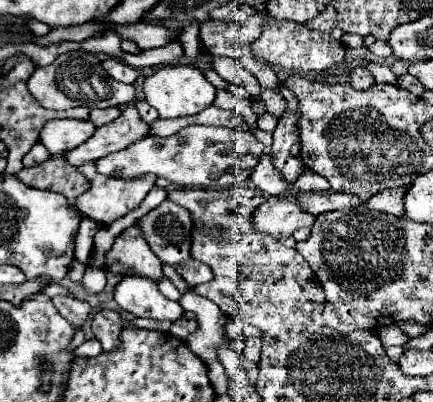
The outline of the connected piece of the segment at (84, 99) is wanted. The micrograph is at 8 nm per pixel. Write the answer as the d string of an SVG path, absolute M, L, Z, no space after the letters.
M76 50L70 56L58 56L50 66L36 66L32 76L28 78L30 94L44 106L52 110L68 110L74 106L88 108L110 108L110 106L126 106L134 100L134 88L130 84L116 82L110 78L100 60L84 50Z

